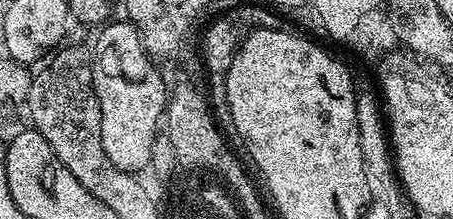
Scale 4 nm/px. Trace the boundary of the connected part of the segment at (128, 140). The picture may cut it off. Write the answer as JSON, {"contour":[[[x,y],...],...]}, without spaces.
{"contour":[[[128,20],[110,21],[100,27],[97,43],[91,46],[93,83],[99,100],[103,124],[103,152],[111,156],[111,164],[120,170],[141,166],[149,158],[149,142],[153,142],[153,122],[161,110],[161,82],[149,66],[149,51],[145,49],[136,26]]]}

